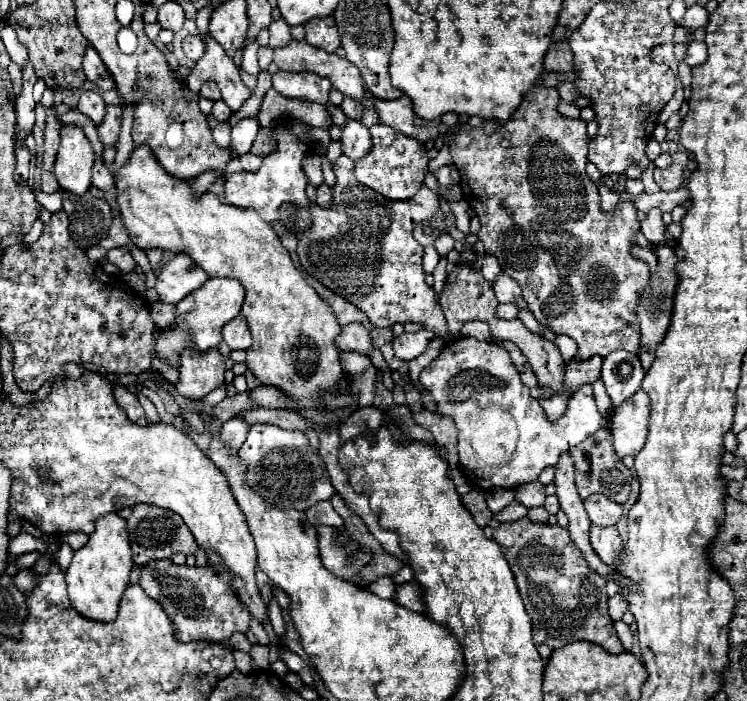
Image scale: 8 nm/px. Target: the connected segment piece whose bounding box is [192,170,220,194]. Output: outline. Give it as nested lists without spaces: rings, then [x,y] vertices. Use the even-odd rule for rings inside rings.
[[[208,170],[204,174],[198,174],[194,180],[192,180],[192,188],[196,190],[196,194],[202,194],[210,188],[210,184],[218,178],[220,174],[216,174],[216,170]]]

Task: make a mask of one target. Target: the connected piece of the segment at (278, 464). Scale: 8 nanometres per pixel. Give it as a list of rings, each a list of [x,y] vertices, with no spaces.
[[[256,424],[250,428],[246,442],[238,450],[238,458],[248,466],[244,472],[246,484],[272,506],[284,506],[302,512],[334,494],[326,466],[322,458],[312,452],[304,432]]]

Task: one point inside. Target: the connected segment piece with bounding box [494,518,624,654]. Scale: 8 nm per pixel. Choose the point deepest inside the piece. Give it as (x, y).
(567, 601)

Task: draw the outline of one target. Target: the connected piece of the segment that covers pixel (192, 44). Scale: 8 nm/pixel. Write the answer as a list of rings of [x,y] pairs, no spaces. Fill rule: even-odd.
[[[186,36],[182,42],[182,50],[190,60],[196,62],[204,54],[204,42],[200,40],[200,36]]]

